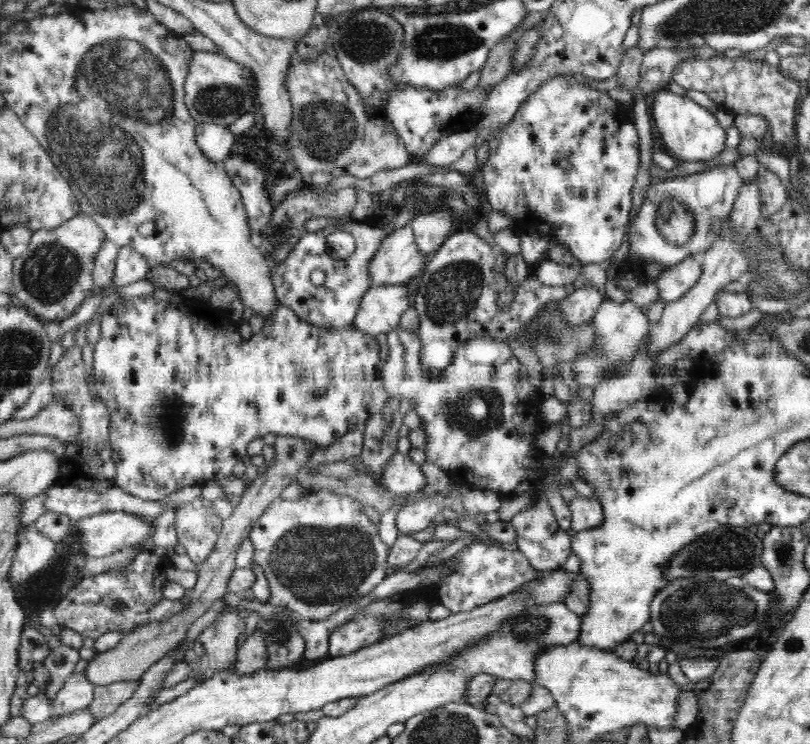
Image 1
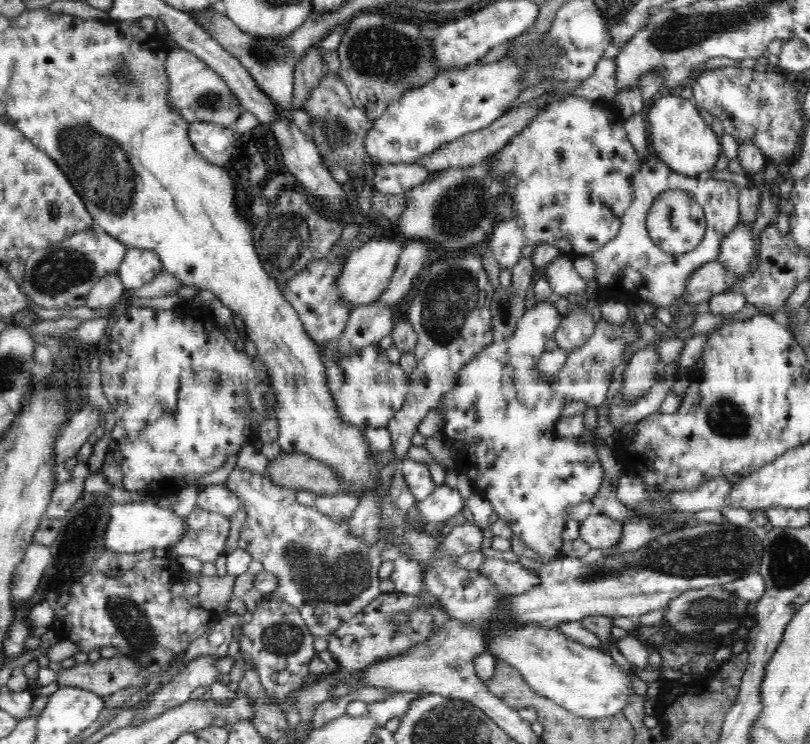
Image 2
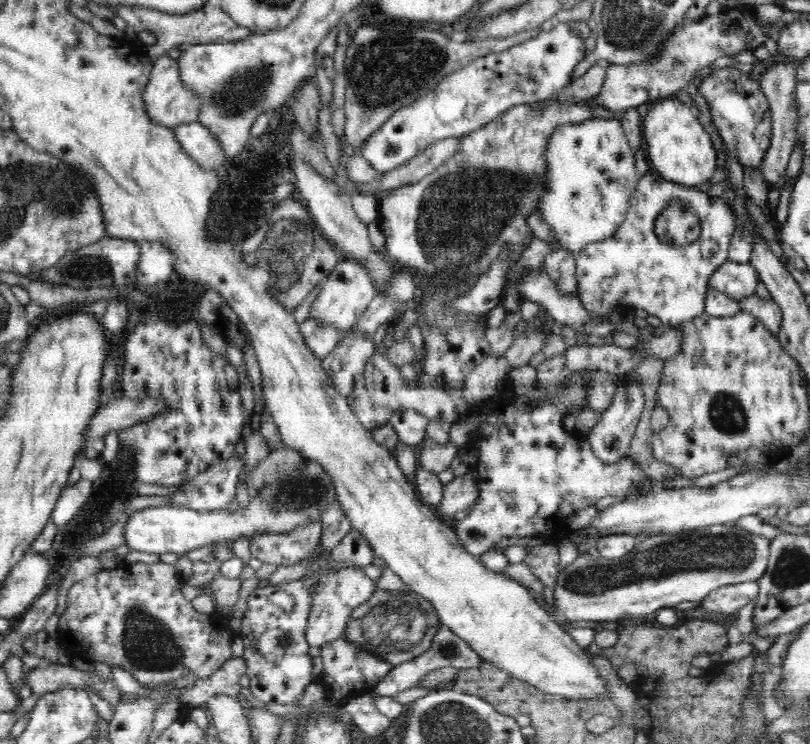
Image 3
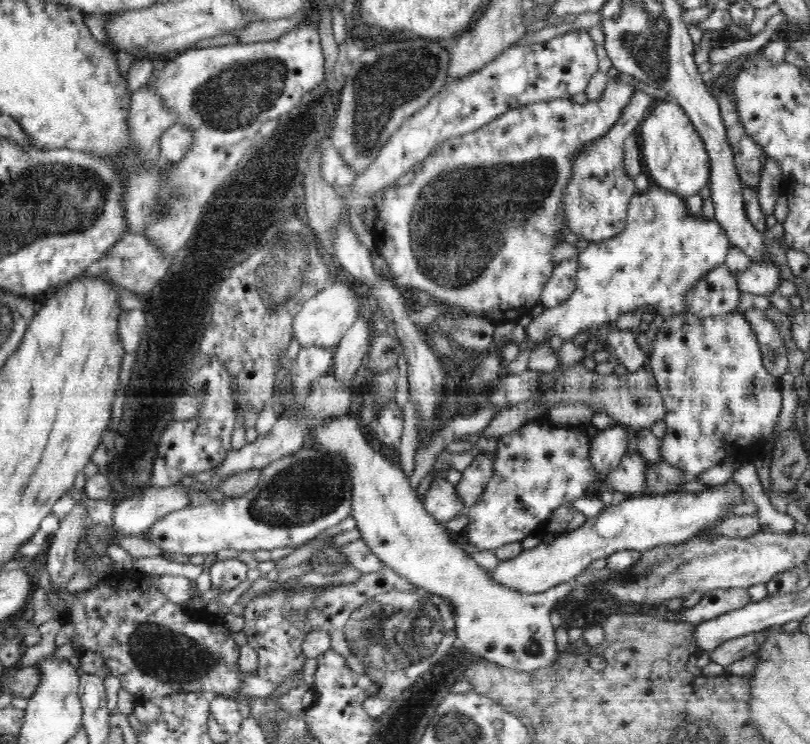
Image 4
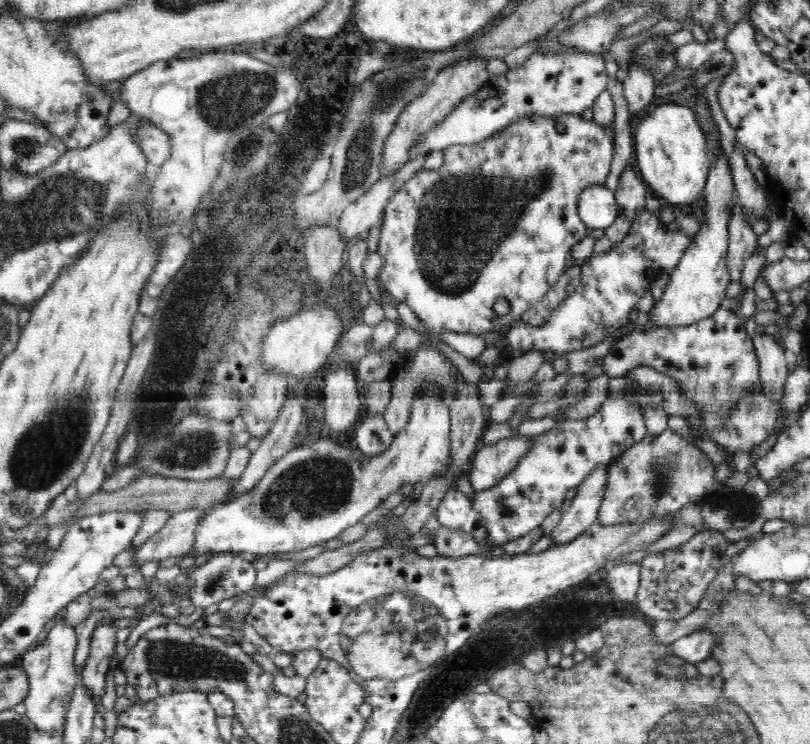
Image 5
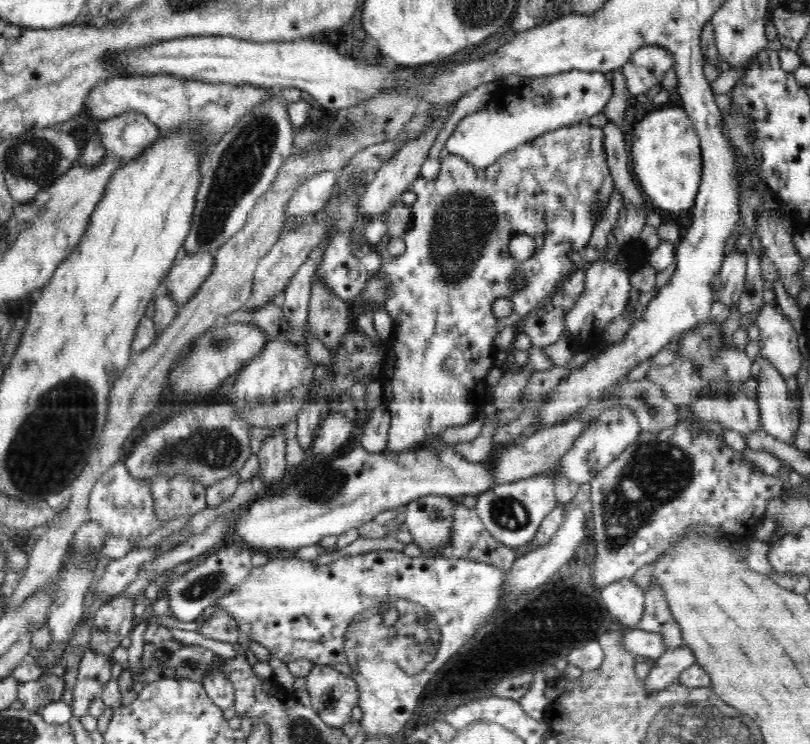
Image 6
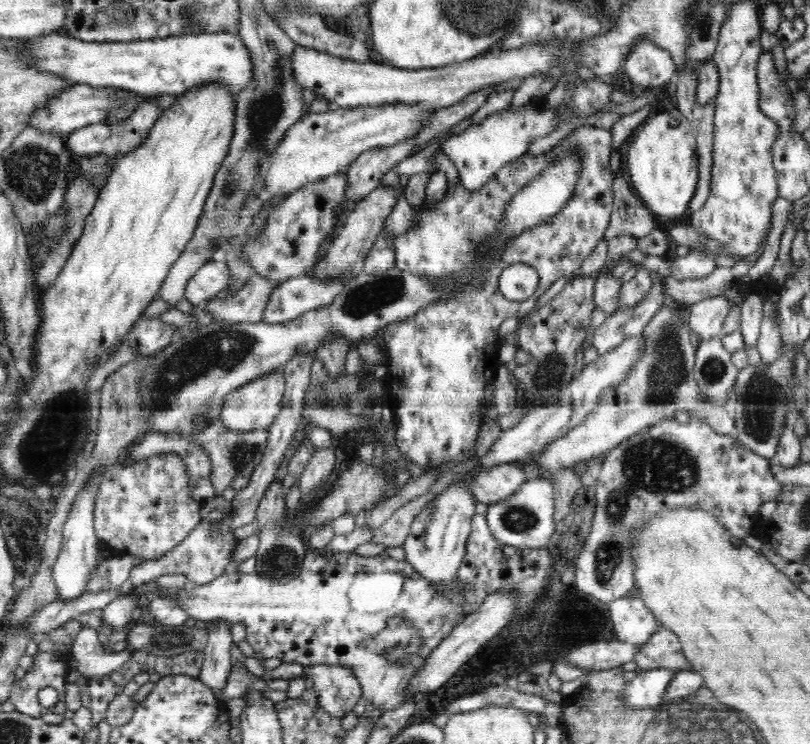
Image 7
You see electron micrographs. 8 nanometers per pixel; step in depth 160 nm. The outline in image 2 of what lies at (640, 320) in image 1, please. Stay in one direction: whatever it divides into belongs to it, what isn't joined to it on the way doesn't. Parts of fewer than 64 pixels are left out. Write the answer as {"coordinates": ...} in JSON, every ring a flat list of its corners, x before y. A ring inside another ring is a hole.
{"coordinates":[[552,299,538,301,532,308,526,309,519,318,513,335,495,340,471,358,459,372,460,382,456,389,449,390,437,404,437,409,444,415,442,439,455,451,461,448,466,450,466,464,472,464,471,468,466,469,469,470,468,478,475,490,492,503,493,517,509,522,513,534,528,548,550,561,560,559,562,533,572,506,592,500,605,475,594,446,584,444,582,440,576,442,576,437,560,438,556,435,556,424,562,418,563,406,568,401,582,401,595,408,602,405,612,382,614,368,622,364,626,348,630,348,643,335,642,326,636,320,628,319,612,325,604,321,604,317,600,317,585,349,570,352,561,372,544,379,534,366,545,352,546,341,553,338,561,317]]}

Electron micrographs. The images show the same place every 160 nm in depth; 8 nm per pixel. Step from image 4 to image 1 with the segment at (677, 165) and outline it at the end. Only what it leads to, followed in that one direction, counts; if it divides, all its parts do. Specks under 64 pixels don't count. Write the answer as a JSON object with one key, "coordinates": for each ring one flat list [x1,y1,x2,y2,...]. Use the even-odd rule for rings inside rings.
{"coordinates":[[668,90,658,92,652,104,652,120,661,134,661,147,677,160,704,162,717,158,725,149,726,131,716,115,686,95,673,94]]}

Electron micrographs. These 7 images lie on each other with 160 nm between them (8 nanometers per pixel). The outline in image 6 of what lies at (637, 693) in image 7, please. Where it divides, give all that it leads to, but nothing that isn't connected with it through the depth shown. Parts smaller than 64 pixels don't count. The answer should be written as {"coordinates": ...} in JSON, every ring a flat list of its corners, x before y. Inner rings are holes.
{"coordinates":[[688,645,668,649,660,658,651,661,651,671,644,680,646,691,659,691,677,683,681,672,696,663,696,656]]}

